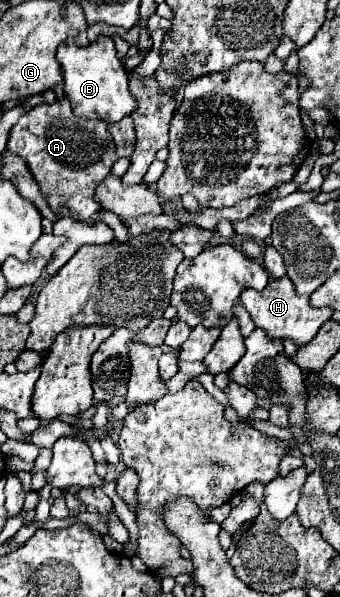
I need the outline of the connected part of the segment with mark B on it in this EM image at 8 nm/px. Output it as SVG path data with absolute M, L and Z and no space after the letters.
M99 37L97 43L91 43L89 47L77 47L75 43L67 41L57 49L57 61L63 67L65 93L75 115L85 119L103 119L105 123L117 123L137 109L137 101L127 87L127 71L117 59L113 39Z

